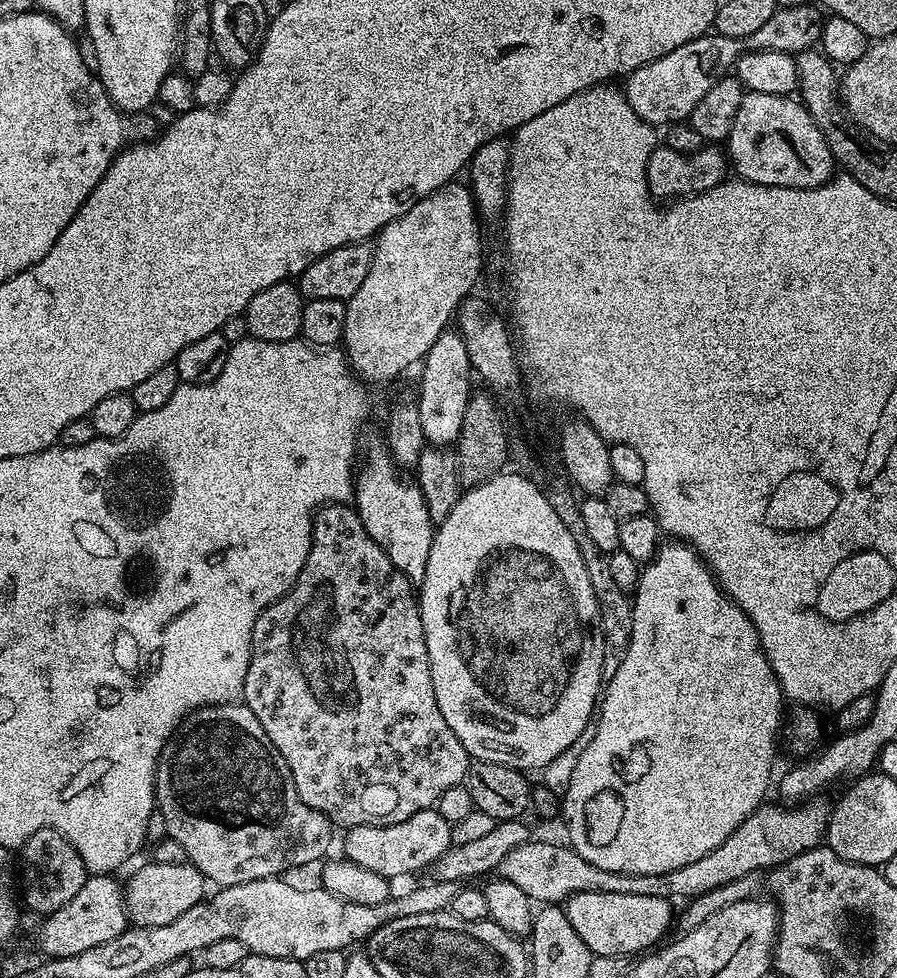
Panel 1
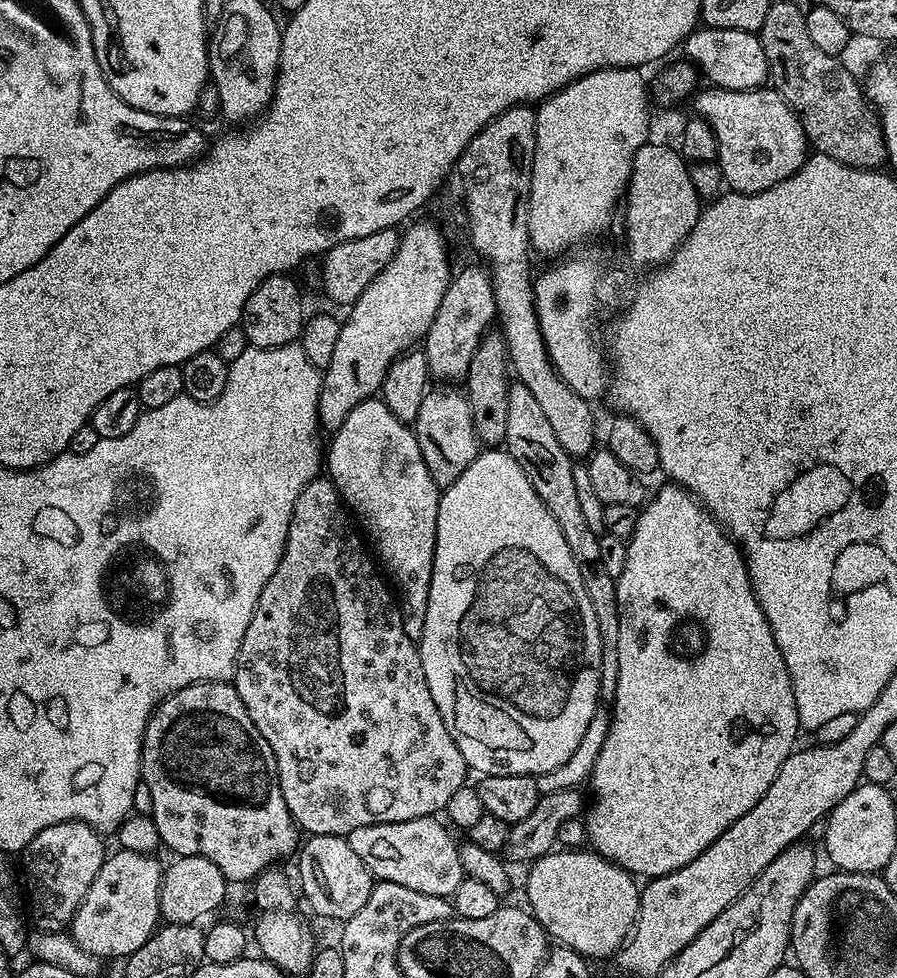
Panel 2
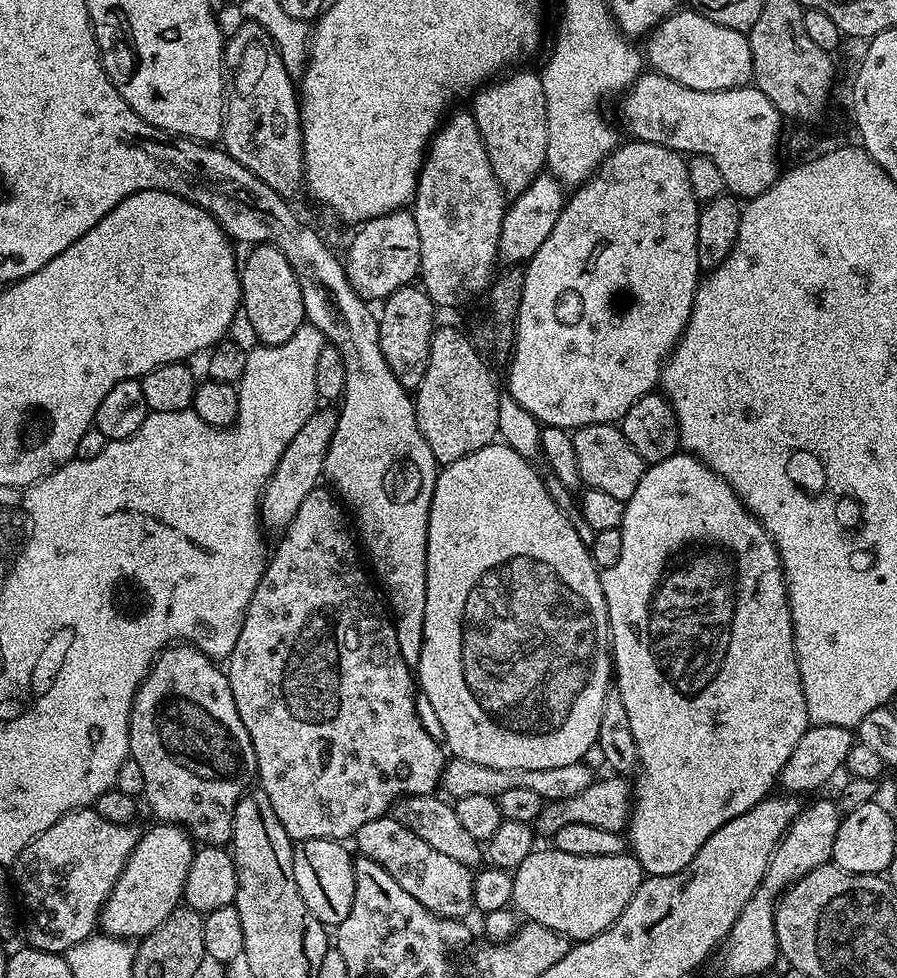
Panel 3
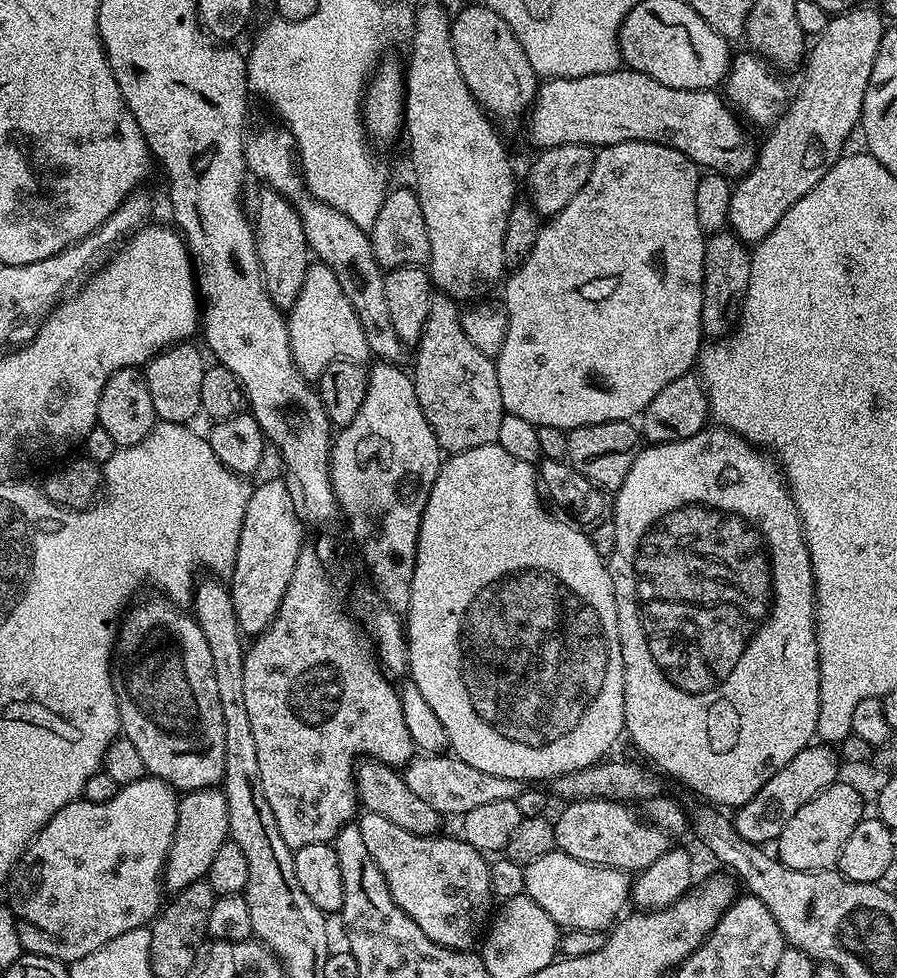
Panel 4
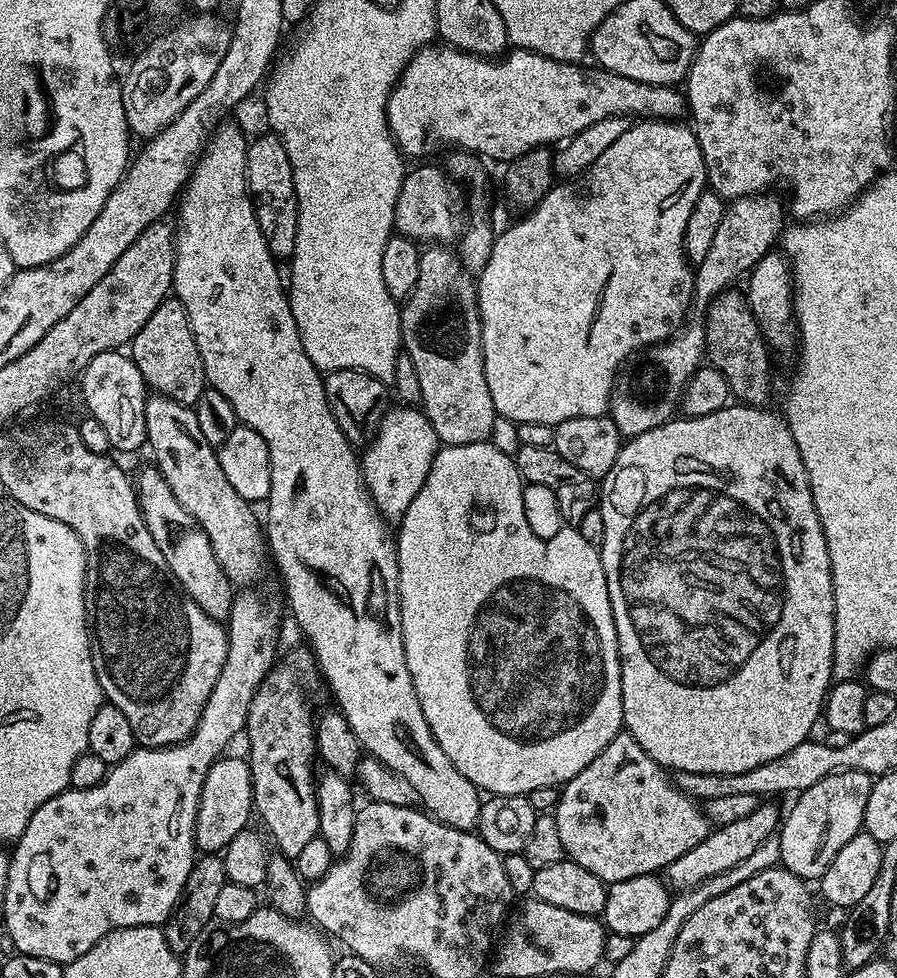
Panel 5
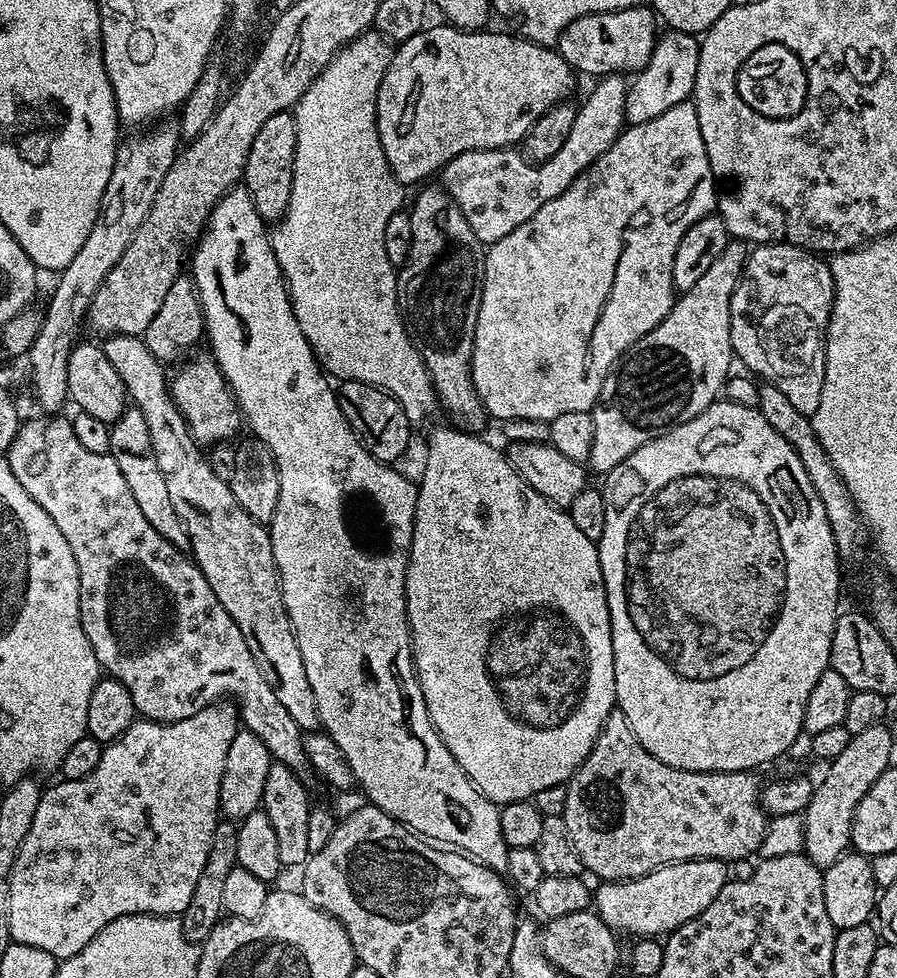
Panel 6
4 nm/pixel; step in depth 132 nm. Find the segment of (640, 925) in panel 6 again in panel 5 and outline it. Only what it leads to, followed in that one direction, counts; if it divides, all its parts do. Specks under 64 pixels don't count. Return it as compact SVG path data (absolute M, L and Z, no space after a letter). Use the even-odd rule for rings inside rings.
M761 803L760 807L754 810L754 814L742 818L742 822L722 824L709 831L708 837L698 842L694 850L686 850L686 854L682 854L678 862L674 862L666 869L667 883L676 890L697 888L702 882L706 882L706 878L714 878L714 874L722 874L738 866L738 862L750 858L750 854L754 854L754 850L758 850L762 842L773 839L774 833L782 823L782 812L772 804L775 803Z

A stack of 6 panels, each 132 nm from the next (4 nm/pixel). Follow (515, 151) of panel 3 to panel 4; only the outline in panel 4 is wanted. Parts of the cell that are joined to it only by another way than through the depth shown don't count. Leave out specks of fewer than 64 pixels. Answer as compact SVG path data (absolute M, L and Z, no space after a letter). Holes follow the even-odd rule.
M479 2L466 5L451 21L454 58L458 58L458 70L472 97L497 121L523 117L536 100L538 77L534 66L530 66L530 58L526 58L526 50L522 50L522 42L514 38L514 30L494 10L483 8Z

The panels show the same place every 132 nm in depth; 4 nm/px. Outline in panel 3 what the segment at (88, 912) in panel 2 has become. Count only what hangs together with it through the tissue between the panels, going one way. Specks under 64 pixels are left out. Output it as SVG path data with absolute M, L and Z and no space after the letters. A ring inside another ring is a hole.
M153 823L152 832L139 837L122 870L114 890L100 909L98 924L107 935L119 936L121 940L135 941L148 936L181 903L186 874L190 874L190 862L194 841L178 824Z

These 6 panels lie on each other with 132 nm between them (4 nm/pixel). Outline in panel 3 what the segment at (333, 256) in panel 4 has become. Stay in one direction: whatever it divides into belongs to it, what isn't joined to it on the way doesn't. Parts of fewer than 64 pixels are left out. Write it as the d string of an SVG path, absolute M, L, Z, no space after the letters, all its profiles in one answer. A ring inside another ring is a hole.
M251 22L241 23L241 28L233 36L227 37L224 46L224 67L230 73L226 80L226 107L224 110L224 131L222 147L246 170L250 170L270 190L279 196L292 198L296 191L305 187L304 183L304 143L300 133L300 101L298 88L293 77L286 70L270 34L262 26Z

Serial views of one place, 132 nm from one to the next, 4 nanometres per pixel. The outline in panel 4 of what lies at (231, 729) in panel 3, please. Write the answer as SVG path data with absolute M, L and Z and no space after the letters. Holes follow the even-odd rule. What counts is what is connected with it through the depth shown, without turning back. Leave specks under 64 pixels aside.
M163 594L152 595L156 596L137 599L123 613L118 624L112 685L120 711L120 731L127 740L134 742L149 777L165 780L181 793L197 792L200 788L213 787L218 780L218 709L214 658L210 658L210 645L206 643L206 634L202 634L195 615L189 614Z

